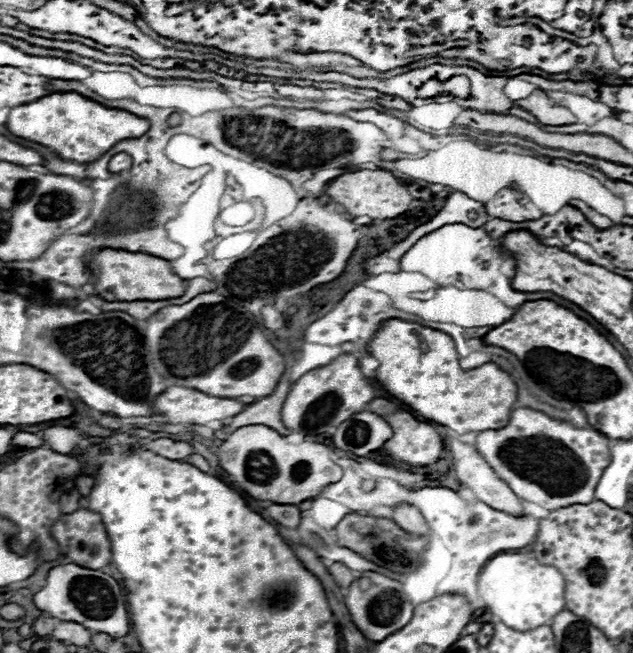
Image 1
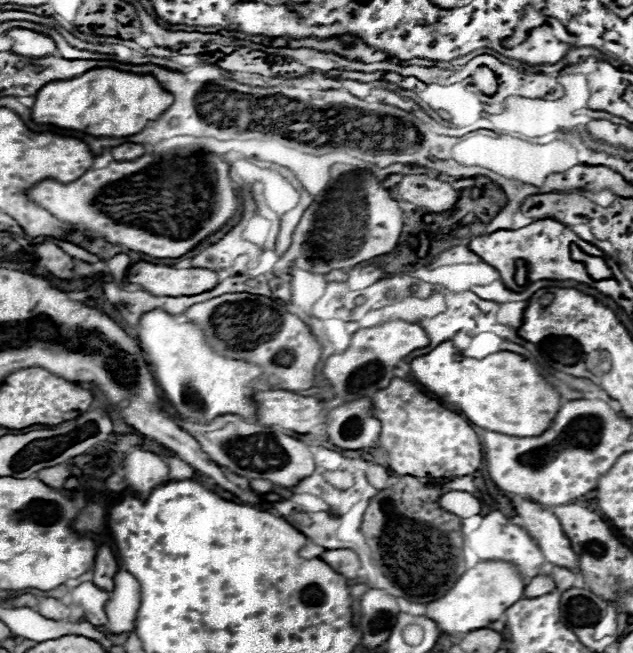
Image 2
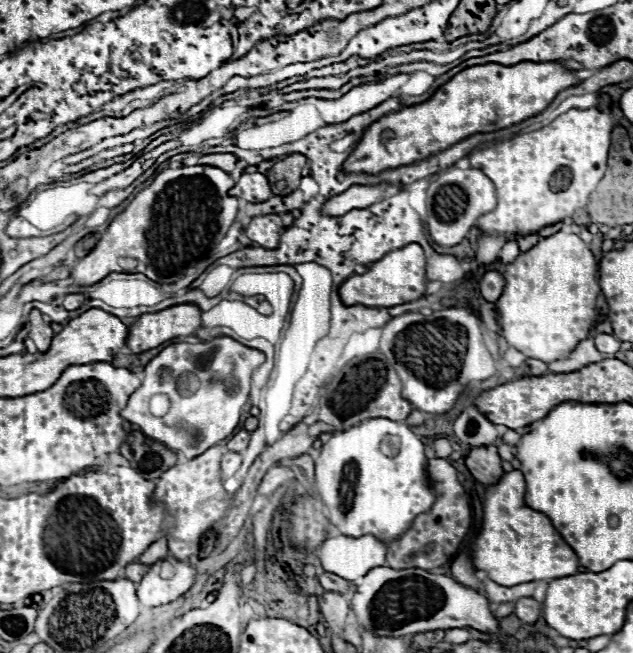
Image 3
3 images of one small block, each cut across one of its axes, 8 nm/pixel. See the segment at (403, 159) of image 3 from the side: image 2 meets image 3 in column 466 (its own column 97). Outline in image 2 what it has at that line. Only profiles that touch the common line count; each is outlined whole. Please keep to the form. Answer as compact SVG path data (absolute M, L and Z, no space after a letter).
M94 68L70 80L46 84L32 106L32 118L38 124L80 130L90 136L120 138L142 132L174 102L174 96L150 74L132 74L116 68Z

